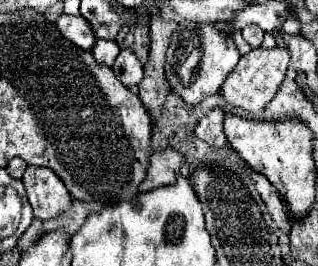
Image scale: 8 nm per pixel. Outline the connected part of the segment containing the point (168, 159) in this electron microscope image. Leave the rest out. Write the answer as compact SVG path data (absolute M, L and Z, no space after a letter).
M171 147L155 149L151 153L147 175L145 175L143 183L139 185L139 191L151 191L151 189L157 189L161 185L173 183L177 171L181 171L187 177L189 165L185 165L185 157Z

